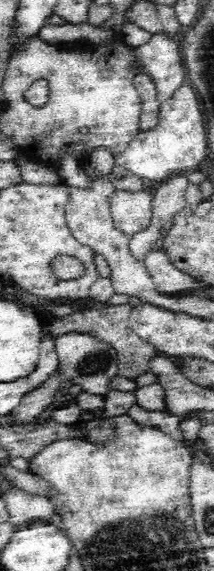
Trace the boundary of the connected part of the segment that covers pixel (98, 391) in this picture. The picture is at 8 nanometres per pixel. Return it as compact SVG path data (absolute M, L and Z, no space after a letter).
M76 330L62 332L52 336L52 339L59 358L57 380L62 386L70 387L78 384L83 391L98 396L105 395L110 390L108 382L117 374L118 356L118 351L112 343Z

